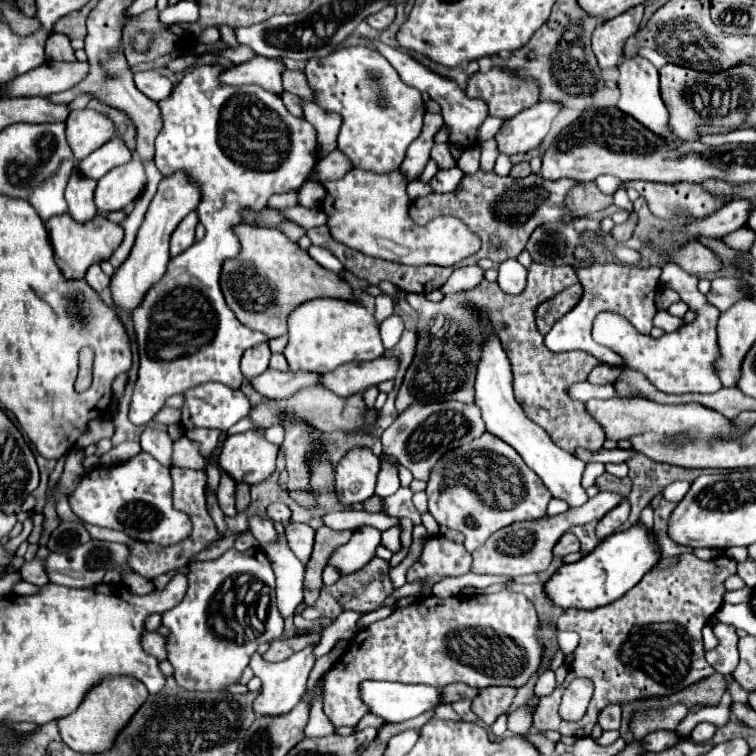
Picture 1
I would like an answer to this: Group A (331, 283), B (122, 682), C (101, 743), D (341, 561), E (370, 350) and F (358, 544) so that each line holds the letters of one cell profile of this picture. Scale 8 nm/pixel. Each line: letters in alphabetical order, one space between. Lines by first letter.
A
B C
D F
E

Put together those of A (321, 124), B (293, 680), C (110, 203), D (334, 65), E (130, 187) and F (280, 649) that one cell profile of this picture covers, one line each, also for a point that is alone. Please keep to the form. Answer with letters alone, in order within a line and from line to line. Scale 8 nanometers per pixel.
A
B
C E
D
F

